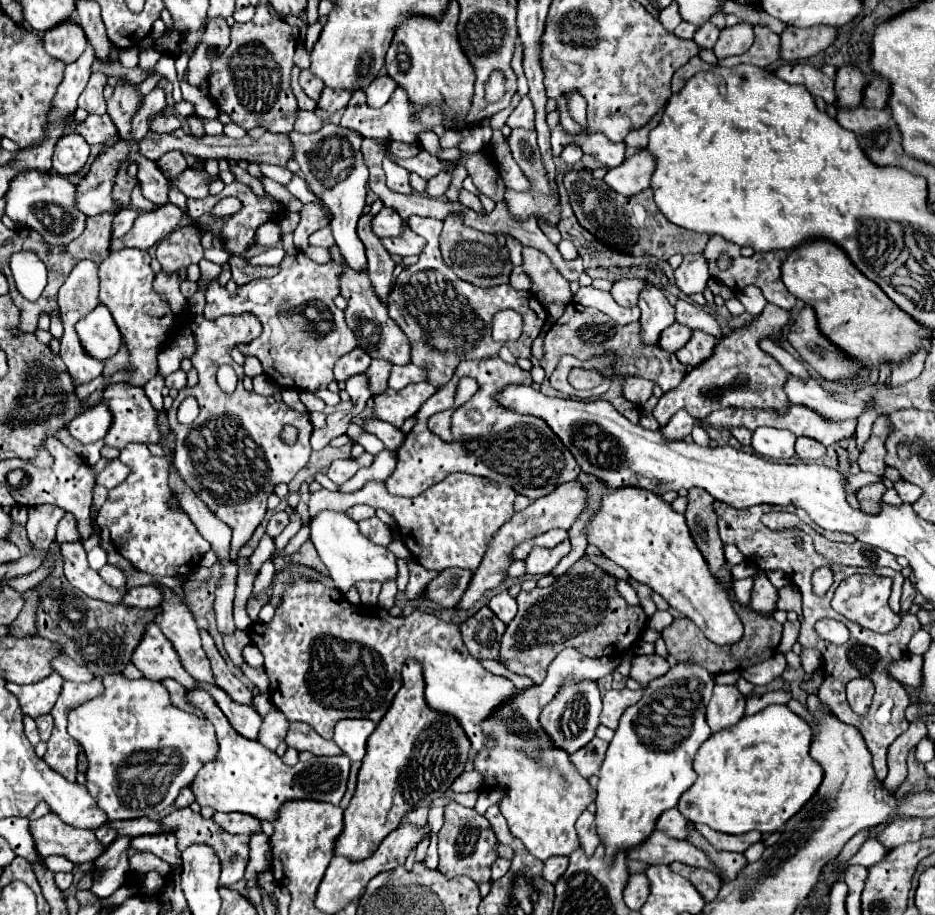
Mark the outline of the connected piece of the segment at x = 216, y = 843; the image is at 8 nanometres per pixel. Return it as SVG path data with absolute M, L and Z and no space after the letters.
M176 809L172 813L168 813L166 817L160 819L162 827L168 827L170 833L176 837L178 841L178 851L182 853L188 845L194 843L206 843L214 849L214 853L220 859L222 865L222 873L220 873L220 887L230 887L238 881L244 881L244 873L246 873L246 865L248 865L248 835L228 835L222 827L218 827L212 819L202 819L200 813L194 813L192 809Z

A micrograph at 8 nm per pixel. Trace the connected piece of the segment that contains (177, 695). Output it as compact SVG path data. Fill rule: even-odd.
M162 679L162 685L168 689L170 699L172 699L172 703L174 703L176 707L180 707L180 709L184 709L184 711L190 711L190 713L196 713L198 717L204 717L200 711L196 711L196 709L186 701L186 689L184 689L180 683L176 683L174 679Z

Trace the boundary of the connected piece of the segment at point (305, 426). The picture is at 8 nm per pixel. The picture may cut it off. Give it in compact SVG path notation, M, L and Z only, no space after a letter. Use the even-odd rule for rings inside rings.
M190 315L190 327L196 339L196 351L190 361L198 369L200 381L192 389L182 389L176 395L174 405L168 409L170 429L176 435L174 465L186 485L232 529L230 557L236 559L238 549L252 537L254 529L264 519L266 499L274 493L274 487L278 483L290 483L294 475L306 467L312 453L312 425L308 413L298 413L284 403L278 403L274 397L262 397L256 391L244 389L244 371L228 353L234 345L262 335L262 323L256 315L222 315L218 319ZM224 363L232 365L238 375L238 387L234 393L224 393L216 383L216 371ZM188 395L198 399L200 415L192 425L182 425L176 419L176 411ZM286 423L300 431L294 445L286 445L280 439L280 431Z

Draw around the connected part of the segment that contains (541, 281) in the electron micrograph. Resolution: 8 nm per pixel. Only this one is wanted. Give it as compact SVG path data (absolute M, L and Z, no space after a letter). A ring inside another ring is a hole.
M523 247L522 269L532 281L532 293L540 299L542 305L546 303L568 303L572 301L574 293L570 291L570 283L558 273L552 261L538 249Z

